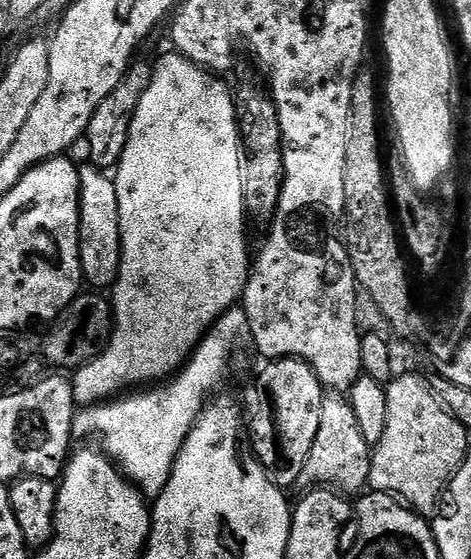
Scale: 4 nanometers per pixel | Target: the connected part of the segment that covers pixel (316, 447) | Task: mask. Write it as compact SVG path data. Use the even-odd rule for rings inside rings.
M328 393L321 404L317 440L313 440L309 460L305 460L305 468L301 468L298 485L303 488L334 488L347 496L358 495L369 483L372 449L361 436L350 401L342 393Z

